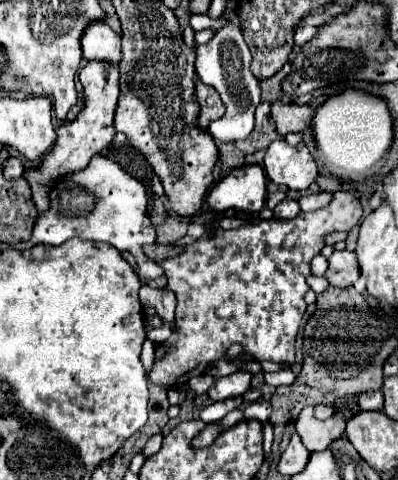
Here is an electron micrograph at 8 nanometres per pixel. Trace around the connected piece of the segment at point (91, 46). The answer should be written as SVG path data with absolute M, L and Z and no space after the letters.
M94 22L84 30L84 42L82 42L84 58L86 60L98 60L108 64L120 62L120 34L116 34L108 24Z

